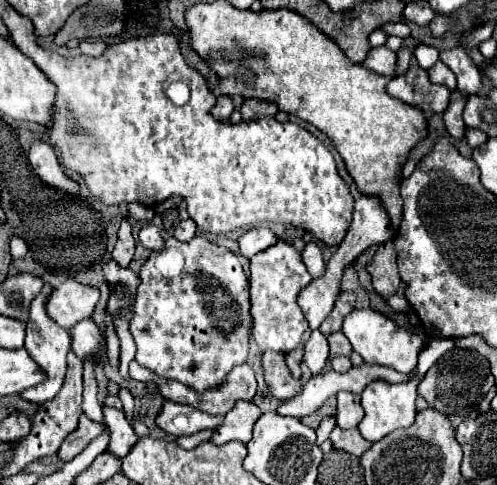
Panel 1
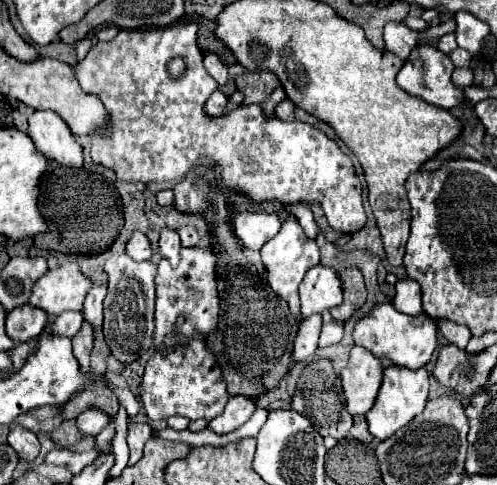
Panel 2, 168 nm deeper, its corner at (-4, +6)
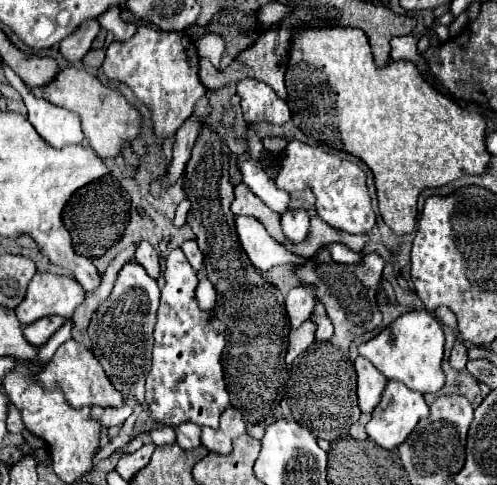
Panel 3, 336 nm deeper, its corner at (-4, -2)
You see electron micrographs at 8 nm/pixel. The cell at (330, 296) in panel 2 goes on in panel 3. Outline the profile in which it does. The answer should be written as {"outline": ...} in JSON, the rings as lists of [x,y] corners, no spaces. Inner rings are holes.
{"outline":[[[297,286],[287,294],[285,308],[291,328],[299,328],[311,316],[315,302],[317,298],[313,294],[313,286]]]}

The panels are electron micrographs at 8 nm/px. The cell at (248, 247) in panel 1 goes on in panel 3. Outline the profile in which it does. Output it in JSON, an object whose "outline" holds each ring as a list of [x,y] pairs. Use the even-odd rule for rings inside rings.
{"outline":[[[237,216],[235,218],[235,228],[237,228],[239,242],[241,242],[243,250],[247,252],[251,264],[257,270],[267,272],[273,266],[281,266],[281,264],[291,266],[291,264],[295,264],[295,254],[291,254],[285,246],[275,242],[257,218]]]}

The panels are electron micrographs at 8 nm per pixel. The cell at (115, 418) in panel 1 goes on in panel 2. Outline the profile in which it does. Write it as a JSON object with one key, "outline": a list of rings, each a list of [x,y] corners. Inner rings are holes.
{"outline":[[[129,422],[127,424],[127,446],[129,446],[129,464],[133,466],[141,456],[143,456],[143,446],[151,438],[151,426],[149,424],[137,424]]]}

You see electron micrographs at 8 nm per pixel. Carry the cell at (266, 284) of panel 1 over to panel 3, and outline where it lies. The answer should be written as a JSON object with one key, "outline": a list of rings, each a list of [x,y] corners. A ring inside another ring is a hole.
{"outline":[[[289,208],[281,216],[281,228],[291,242],[303,242],[309,230],[309,214],[305,208]]]}

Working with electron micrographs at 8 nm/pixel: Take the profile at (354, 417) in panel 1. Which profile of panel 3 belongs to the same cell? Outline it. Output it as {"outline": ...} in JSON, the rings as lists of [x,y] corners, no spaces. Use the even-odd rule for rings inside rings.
{"outline":[[[357,356],[355,368],[357,368],[357,376],[359,376],[359,386],[357,386],[359,408],[361,408],[361,412],[369,414],[379,404],[381,394],[387,386],[387,378],[363,356]]]}

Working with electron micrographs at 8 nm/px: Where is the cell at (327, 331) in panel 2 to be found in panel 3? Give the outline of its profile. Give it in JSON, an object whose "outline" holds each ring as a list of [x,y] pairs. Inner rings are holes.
{"outline":[[[311,314],[311,320],[317,324],[317,330],[315,330],[315,338],[317,340],[329,340],[333,336],[333,324],[331,324],[329,316]]]}

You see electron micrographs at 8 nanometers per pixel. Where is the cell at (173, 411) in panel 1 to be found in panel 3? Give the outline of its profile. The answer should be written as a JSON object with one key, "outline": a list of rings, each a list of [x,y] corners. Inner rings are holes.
{"outline":[[[163,426],[163,428],[153,428],[153,430],[149,432],[149,436],[151,436],[151,440],[153,440],[153,442],[155,442],[157,446],[175,442],[175,430],[173,430],[171,426]]]}

